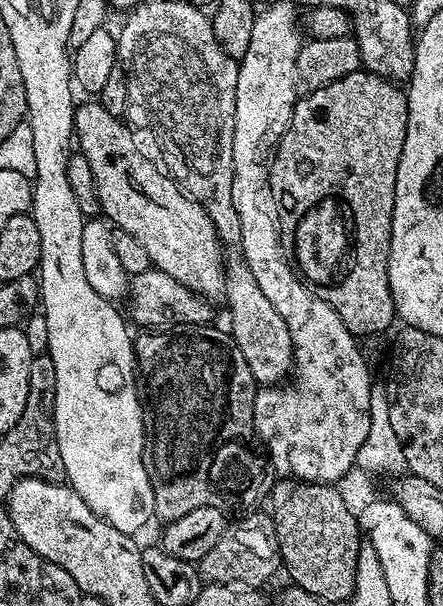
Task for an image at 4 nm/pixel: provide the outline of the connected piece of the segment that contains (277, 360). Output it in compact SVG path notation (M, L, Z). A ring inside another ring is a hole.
M242 260L228 264L225 269L225 298L227 309L231 312L229 332L234 337L237 347L241 347L241 355L245 355L245 363L249 363L249 371L253 371L253 379L260 386L275 387L287 372L292 372L293 362L297 357L295 340L289 335L289 327L285 327L285 319L277 315L277 307L265 299L261 287L257 287L257 279L253 279L253 271L243 264Z

